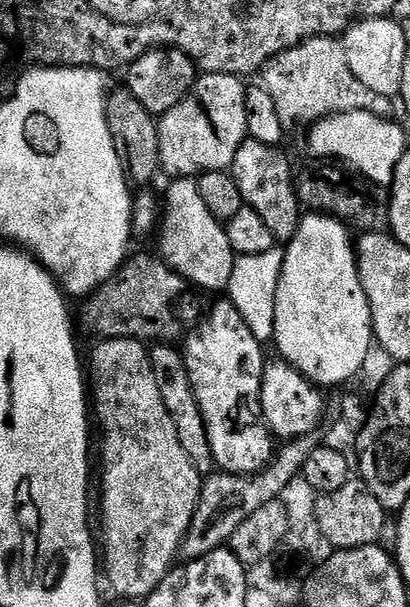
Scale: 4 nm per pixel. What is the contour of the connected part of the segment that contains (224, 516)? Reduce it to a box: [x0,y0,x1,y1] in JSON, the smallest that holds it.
[180,435,319,562]

